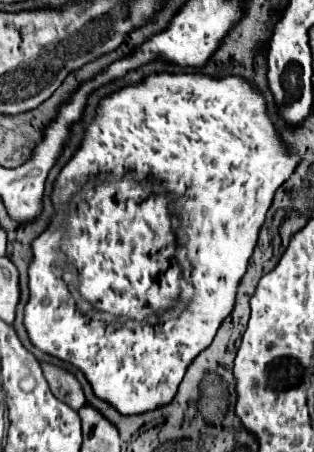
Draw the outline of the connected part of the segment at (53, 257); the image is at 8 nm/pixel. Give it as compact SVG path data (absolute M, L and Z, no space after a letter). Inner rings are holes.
M186 73L146 77L142 83L100 101L98 117L88 125L82 147L62 169L54 185L56 195L60 195L64 203L70 199L68 185L84 187L88 181L98 181L96 189L84 193L86 203L82 203L80 197L72 197L74 203L70 201L70 215L66 217L70 235L64 239L64 251L68 251L72 263L68 271L60 265L66 263L66 255L56 251L56 243L44 245L44 237L50 235L40 235L34 241L34 259L32 269L28 271L30 301L24 309L28 319L24 319L24 325L30 341L40 351L78 367L90 381L96 397L112 403L122 415L136 415L170 403L188 365L212 343L214 333L218 331L216 319L222 323L234 307L236 285L246 273L274 191L298 165L298 157L288 153L286 145L278 139L264 107L264 97L252 83L240 77L212 79L208 75ZM168 203L172 203L178 221L174 233L180 245L186 247L190 259L190 269L184 271L184 277L192 285L194 295L180 317L164 323L142 323L144 315L170 309L172 301L180 295L180 271L172 271L176 265L170 265L174 251ZM70 271L78 271L80 279ZM78 299L82 299L84 307L76 303ZM90 303L102 313L114 315L110 321L116 319L116 325L88 317L88 313L96 315L96 309Z

